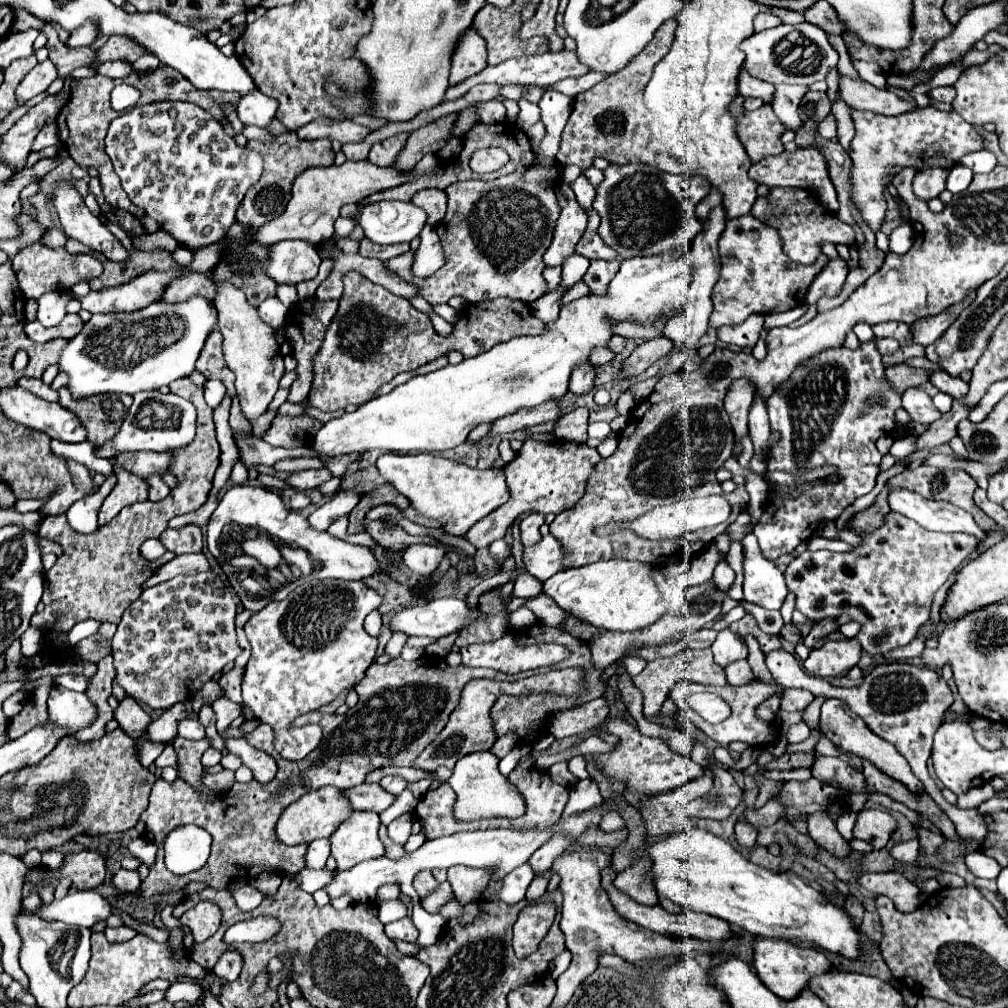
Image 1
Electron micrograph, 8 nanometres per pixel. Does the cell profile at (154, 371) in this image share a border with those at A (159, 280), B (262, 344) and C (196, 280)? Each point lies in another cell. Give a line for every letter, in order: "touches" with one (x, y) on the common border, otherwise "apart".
A: touches (124, 311)
B: touches (215, 311)
C: touches (185, 300)

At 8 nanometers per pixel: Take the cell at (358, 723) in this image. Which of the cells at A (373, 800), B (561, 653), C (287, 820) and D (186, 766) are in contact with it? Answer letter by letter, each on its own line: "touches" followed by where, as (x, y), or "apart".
A: touches (353, 786)
B: touches (498, 670)
C: touches (290, 804)
D: touches (196, 788)

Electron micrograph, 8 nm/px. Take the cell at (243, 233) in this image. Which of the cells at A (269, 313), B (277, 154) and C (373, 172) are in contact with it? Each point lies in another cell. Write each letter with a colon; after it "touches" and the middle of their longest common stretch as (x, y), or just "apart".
A: touches (265, 300)
B: touches (244, 224)
C: touches (258, 240)

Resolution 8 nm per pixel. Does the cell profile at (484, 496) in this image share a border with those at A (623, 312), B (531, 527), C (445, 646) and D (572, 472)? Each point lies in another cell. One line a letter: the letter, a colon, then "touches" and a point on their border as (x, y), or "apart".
A: touches (426, 451)
B: apart
C: apart
D: touches (495, 508)

